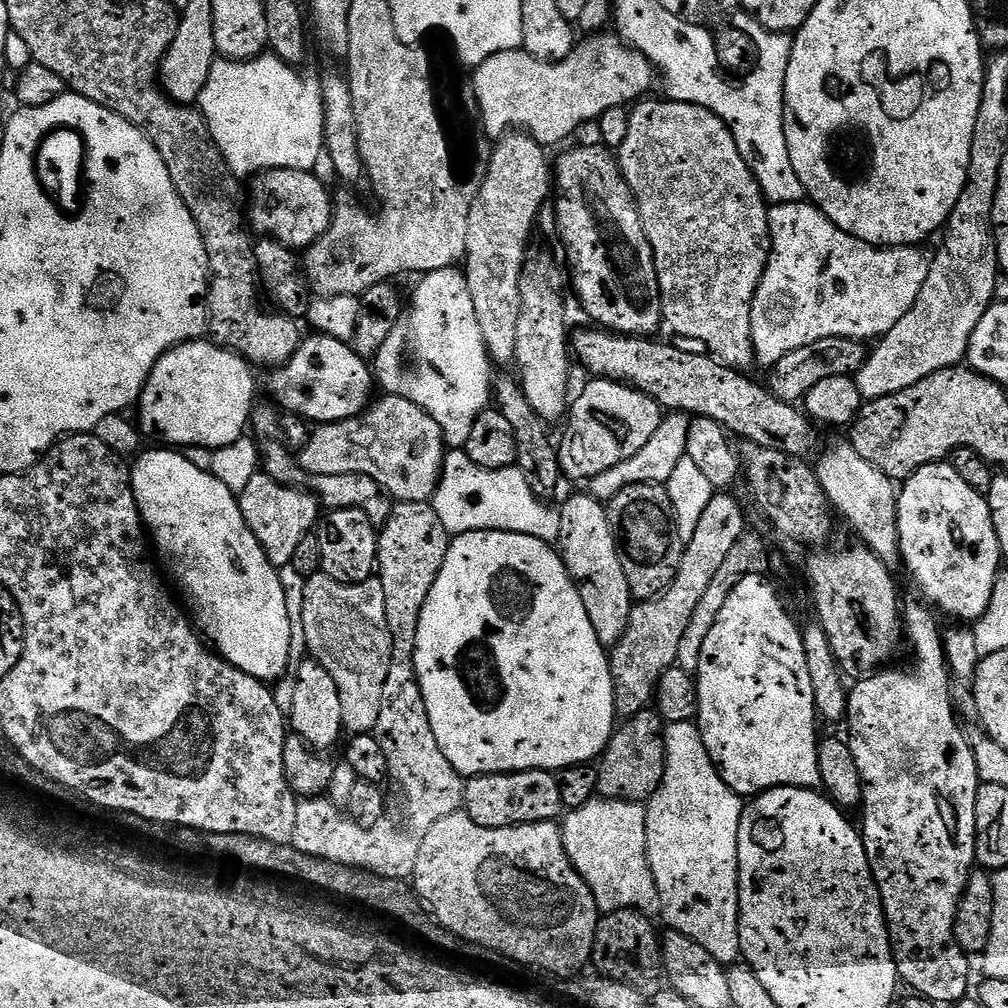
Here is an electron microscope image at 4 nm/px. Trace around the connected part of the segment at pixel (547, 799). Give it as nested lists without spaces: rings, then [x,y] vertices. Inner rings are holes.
[[[535,768],[529,772],[499,772],[471,777],[464,785],[463,811],[474,818],[478,826],[513,828],[523,824],[555,821],[565,811],[565,807],[562,793],[558,791],[557,777],[551,771]]]

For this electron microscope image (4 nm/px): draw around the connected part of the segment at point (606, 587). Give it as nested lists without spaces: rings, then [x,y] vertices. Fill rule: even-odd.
[[[581,494],[572,496],[559,509],[561,514],[561,534],[558,541],[558,551],[562,567],[568,571],[568,578],[576,586],[576,595],[586,606],[586,614],[590,618],[590,626],[594,626],[594,634],[606,646],[614,646],[626,634],[630,622],[634,597],[630,590],[630,582],[626,582],[626,570],[622,570],[622,562],[616,545],[616,533],[612,523],[608,521],[608,509],[593,496]]]

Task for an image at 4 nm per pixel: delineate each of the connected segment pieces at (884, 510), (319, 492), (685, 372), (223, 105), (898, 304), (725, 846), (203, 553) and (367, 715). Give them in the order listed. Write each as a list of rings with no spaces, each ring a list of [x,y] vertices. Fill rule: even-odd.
[[[849,439],[836,441],[832,448],[817,457],[814,469],[817,478],[828,498],[831,507],[858,532],[859,541],[867,545],[872,552],[888,567],[895,567],[901,561],[900,555],[900,531],[897,528],[897,498],[899,491],[895,481],[882,474],[876,467],[871,466],[860,454],[854,450]]]
[[[257,407],[252,413],[250,421],[251,431],[256,431],[258,435],[265,436],[268,441],[262,444],[262,470],[270,478],[274,478],[280,484],[291,484],[293,486],[304,486],[310,489],[313,496],[320,501],[325,509],[331,510],[341,508],[350,510],[357,508],[362,510],[369,518],[370,522],[378,530],[384,527],[392,513],[394,501],[387,492],[374,482],[366,474],[342,474],[341,476],[309,476],[303,468],[300,467],[300,461],[294,455],[293,449],[284,443],[283,439],[277,438],[282,432],[282,416],[275,407],[260,408]],[[276,436],[276,440],[274,439]],[[308,482],[308,484],[306,483]]]
[[[587,326],[587,327],[588,328],[582,329],[581,332],[573,331],[571,333],[570,348],[571,348],[571,351],[574,353],[575,359],[578,361],[578,364],[579,364],[578,359],[580,359],[581,366],[584,367],[586,371],[592,372],[592,373],[588,373],[588,374],[591,374],[593,377],[603,378],[603,379],[606,379],[606,380],[618,380],[622,384],[629,384],[631,386],[631,388],[637,388],[637,390],[639,390],[640,392],[645,392],[646,395],[648,395],[650,398],[654,398],[657,402],[659,402],[659,404],[661,406],[661,409],[667,410],[668,412],[683,412],[683,413],[687,414],[689,417],[692,417],[692,418],[695,418],[697,416],[705,416],[706,418],[710,418],[716,424],[722,425],[722,427],[724,427],[724,429],[726,431],[728,431],[733,437],[739,438],[741,441],[754,442],[754,443],[757,443],[758,446],[769,447],[770,450],[782,451],[783,454],[799,456],[801,458],[812,458],[812,457],[815,457],[817,455],[818,449],[816,450],[816,447],[818,447],[819,444],[820,444],[820,436],[819,436],[818,433],[816,433],[816,431],[818,431],[817,425],[815,423],[813,423],[813,421],[809,420],[807,415],[805,415],[805,413],[803,411],[801,411],[801,409],[799,407],[797,407],[796,404],[787,404],[785,400],[780,400],[775,395],[773,395],[773,393],[767,387],[765,387],[765,385],[764,385],[764,388],[763,388],[762,385],[755,384],[755,382],[752,381],[750,377],[743,376],[743,374],[740,373],[740,372],[743,372],[743,371],[737,370],[735,367],[729,366],[727,364],[722,364],[722,363],[720,363],[719,360],[713,358],[711,355],[705,354],[703,351],[700,351],[701,353],[700,352],[687,352],[686,349],[675,348],[675,346],[672,345],[672,344],[659,344],[659,342],[656,341],[656,338],[639,338],[639,337],[635,337],[635,336],[621,336],[621,335],[612,333],[608,330],[599,330],[599,329],[596,329],[596,328],[590,327],[590,326]]]
[[[271,54],[255,60],[217,58],[213,62],[198,107],[235,176],[248,178],[269,168],[310,172],[317,167],[320,156],[322,160],[325,146],[321,81],[300,76],[300,71]]]
[[[801,202],[799,204],[777,204],[768,213],[768,225],[772,231],[772,250],[768,253],[768,265],[760,279],[760,285],[756,291],[756,297],[752,303],[752,345],[756,351],[755,363],[771,366],[777,364],[786,354],[794,350],[802,350],[802,346],[810,346],[810,342],[822,342],[822,338],[850,338],[861,342],[875,341],[884,336],[890,330],[894,330],[895,324],[901,318],[906,318],[906,314],[916,305],[916,300],[920,297],[922,286],[926,282],[926,274],[930,274],[932,256],[924,253],[920,246],[909,246],[907,248],[877,248],[875,244],[867,244],[834,226],[826,214],[811,202]]]
[[[678,722],[665,727],[666,770],[662,786],[647,801],[648,861],[660,895],[660,912],[667,927],[686,934],[702,950],[714,954],[722,965],[731,966],[741,959],[740,895],[738,894],[738,826],[742,822],[745,801],[720,776],[716,763],[702,742],[695,723]]]
[[[156,446],[153,452],[144,450],[135,457],[134,463],[131,465],[132,489],[134,490],[136,505],[140,511],[140,518],[154,541],[155,551],[157,548],[164,555],[165,562],[170,567],[176,568],[176,576],[180,579],[180,584],[184,587],[185,594],[196,603],[196,616],[194,612],[195,627],[207,637],[211,647],[219,655],[223,656],[225,660],[230,661],[238,670],[242,670],[254,678],[265,682],[279,681],[287,673],[284,671],[290,667],[288,659],[290,654],[290,614],[286,614],[286,594],[282,590],[279,571],[266,558],[266,554],[262,550],[258,538],[254,538],[250,526],[246,526],[246,518],[242,518],[242,510],[240,509],[237,493],[230,491],[226,486],[222,486],[222,482],[218,482],[218,478],[214,478],[207,467],[199,468],[194,461],[187,460],[184,456],[187,455],[183,451],[173,450],[168,446]]]
[[[319,570],[313,571],[313,576],[309,575],[304,582],[306,598],[302,602],[302,622],[306,626],[306,646],[308,656],[324,667],[334,678],[334,686],[338,686],[340,697],[342,698],[342,722],[345,729],[352,734],[372,734],[375,733],[378,722],[378,710],[382,710],[382,686],[386,686],[386,674],[390,674],[390,662],[392,661],[392,639],[390,638],[390,626],[386,626],[386,590],[382,590],[382,582],[379,578],[363,580],[357,584],[343,584],[334,578],[330,578]]]

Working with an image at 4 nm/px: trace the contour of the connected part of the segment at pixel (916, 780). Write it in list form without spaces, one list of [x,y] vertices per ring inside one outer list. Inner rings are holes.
[[[912,604],[909,608],[907,605],[903,609],[902,623],[907,643],[912,643],[912,668],[888,666],[851,685],[846,741],[861,774],[864,849],[880,891],[884,920],[892,940],[892,956],[896,960],[896,975],[913,988],[911,991],[915,995],[932,1001],[933,1005],[955,1006],[970,992],[969,957],[958,946],[954,922],[968,877],[976,864],[974,802],[981,782],[969,737],[964,737],[952,709],[952,692],[948,689],[950,671],[944,655],[942,628],[920,604]]]

